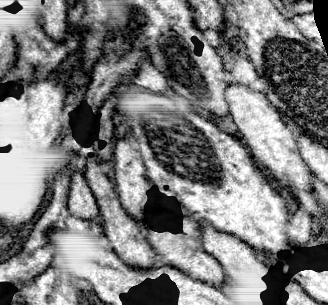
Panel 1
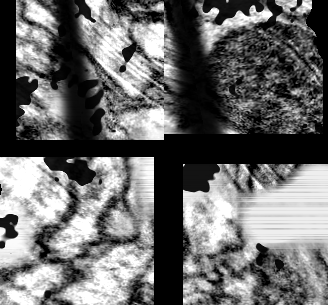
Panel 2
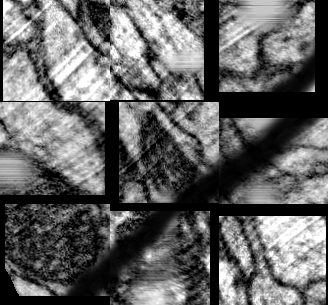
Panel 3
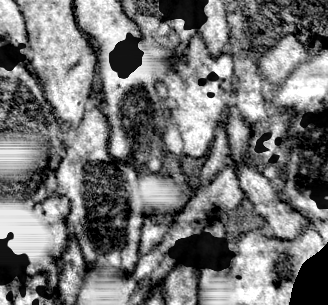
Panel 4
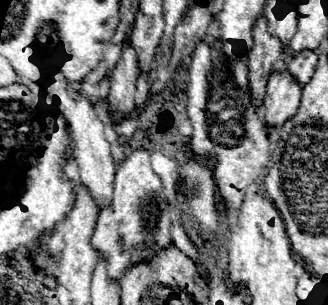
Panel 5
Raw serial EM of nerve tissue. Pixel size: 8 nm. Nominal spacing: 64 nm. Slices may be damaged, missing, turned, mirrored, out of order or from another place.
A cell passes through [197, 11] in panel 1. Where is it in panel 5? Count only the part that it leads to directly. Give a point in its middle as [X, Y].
[282, 100]

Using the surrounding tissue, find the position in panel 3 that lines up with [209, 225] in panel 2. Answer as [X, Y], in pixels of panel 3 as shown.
[298, 227]

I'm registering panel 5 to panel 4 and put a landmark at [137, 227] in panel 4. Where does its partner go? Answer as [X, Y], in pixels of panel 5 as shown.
[193, 84]

